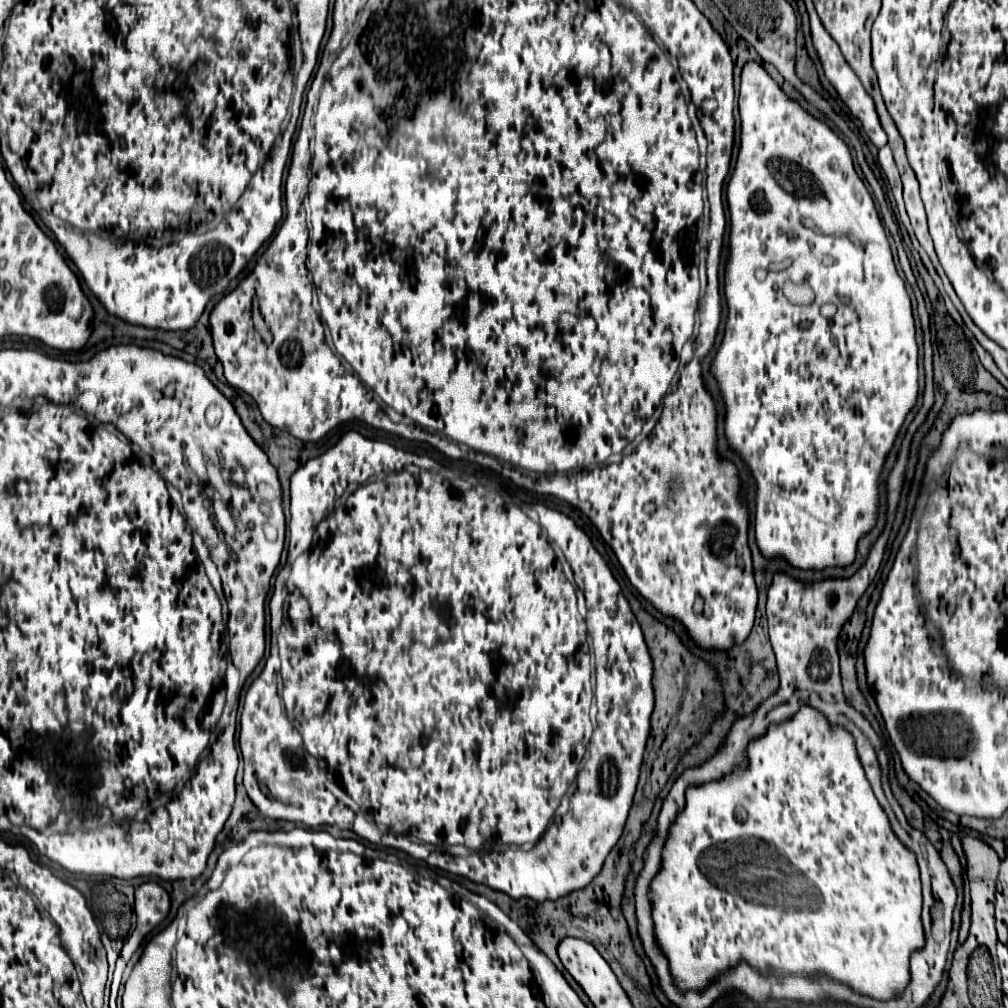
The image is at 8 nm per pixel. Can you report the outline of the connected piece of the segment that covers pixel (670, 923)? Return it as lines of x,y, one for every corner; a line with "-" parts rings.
801,707
793,719
783,721
779,725
771,725
765,737
751,741
747,747
747,755
749,767
745,771
731,773
721,781
687,789
685,809
677,815
673,823
669,841
663,849
661,871
651,885
655,937
669,959
675,983
681,989
705,989
715,975
745,959
761,971
767,971
771,967
779,973
799,975
823,971
833,979
851,985
855,991
875,999
889,999
899,995
901,989
909,983
909,953
923,945
919,869
913,853
907,847
903,847
891,831
887,815
875,799
865,771
861,767
861,761
857,757
853,737
841,727
829,727
825,717
815,709

